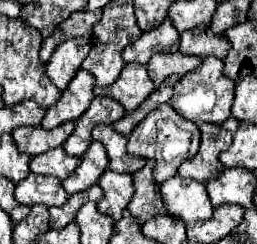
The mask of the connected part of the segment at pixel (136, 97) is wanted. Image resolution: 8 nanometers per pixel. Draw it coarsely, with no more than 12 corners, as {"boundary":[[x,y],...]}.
{"boundary":[[128,63],[96,95],[116,99],[132,113],[152,91],[146,67]]}

